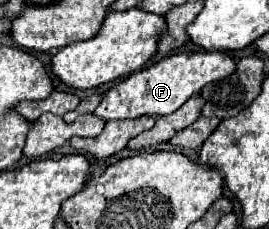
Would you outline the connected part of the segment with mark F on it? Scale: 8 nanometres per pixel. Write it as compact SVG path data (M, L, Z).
M181 52L161 58L159 62L141 68L115 84L95 108L95 116L103 120L123 120L137 118L143 114L149 116L165 116L173 114L181 108L193 94L199 94L201 88L213 80L223 80L231 76L235 68L235 60L227 52Z

